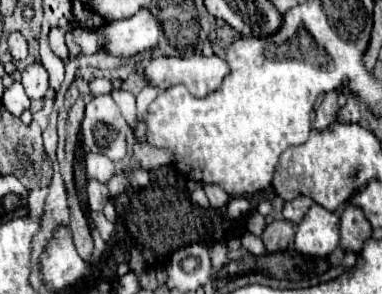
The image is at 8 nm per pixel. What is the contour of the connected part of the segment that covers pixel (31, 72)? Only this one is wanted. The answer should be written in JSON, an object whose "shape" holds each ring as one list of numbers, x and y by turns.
{"shape":[[30,65,22,71,22,85,30,99,40,99,48,91,48,73,42,65]]}

